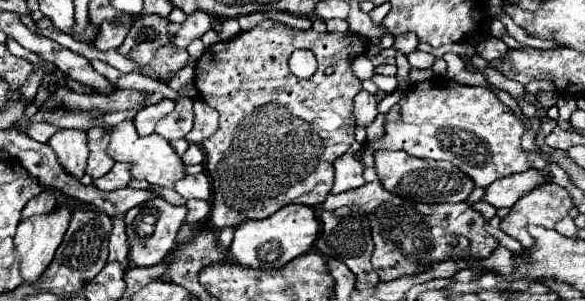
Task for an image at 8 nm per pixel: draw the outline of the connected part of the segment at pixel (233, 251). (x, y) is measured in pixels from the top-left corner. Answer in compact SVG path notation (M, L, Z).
M291 205L281 207L275 215L267 219L249 219L235 229L233 243L229 247L229 257L249 269L279 269L312 249L319 236L320 224L313 207Z

